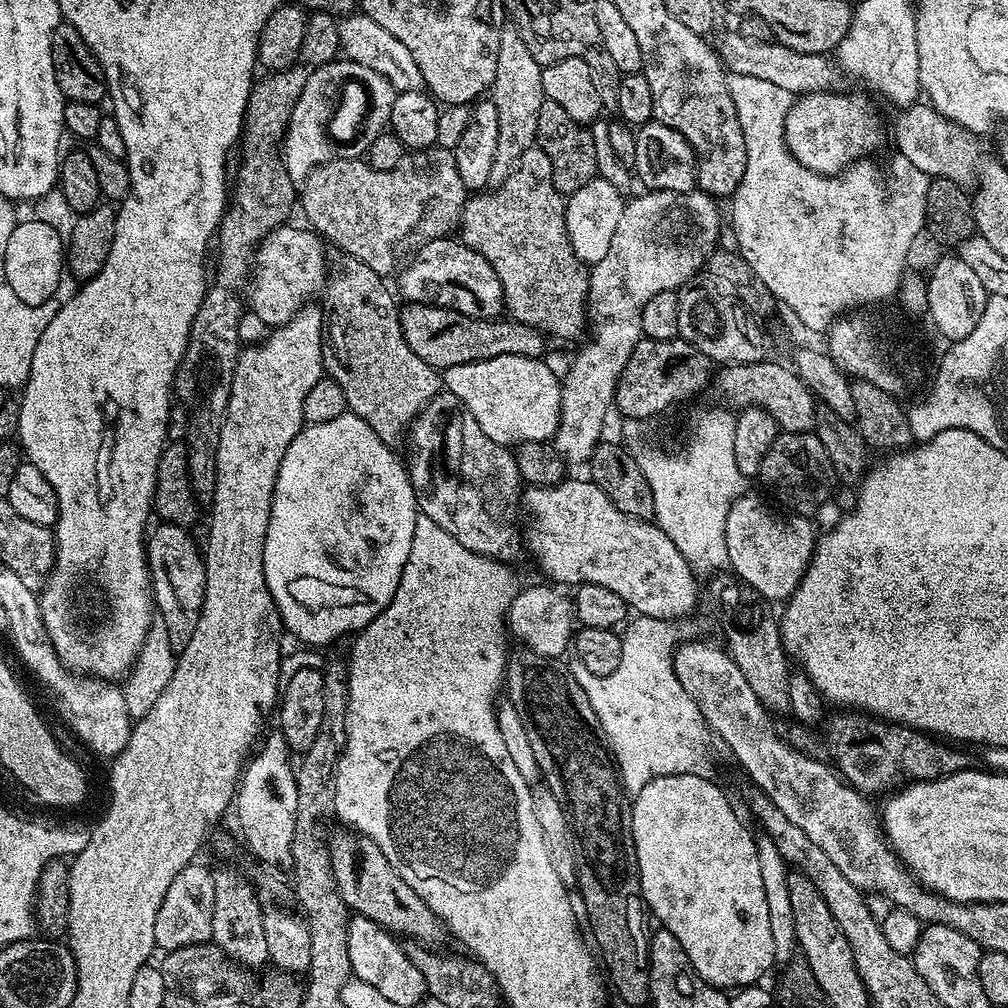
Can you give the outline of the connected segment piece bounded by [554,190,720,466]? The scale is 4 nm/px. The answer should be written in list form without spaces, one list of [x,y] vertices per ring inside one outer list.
[[[655,190],[645,191],[645,196],[633,195],[627,201],[622,210],[622,218],[618,218],[618,230],[614,230],[614,239],[610,241],[610,250],[606,253],[606,258],[602,258],[602,262],[591,265],[590,275],[588,277],[588,319],[591,324],[590,336],[592,332],[592,341],[577,354],[572,360],[572,365],[568,368],[568,373],[562,376],[561,383],[561,412],[560,412],[560,425],[557,427],[554,437],[554,443],[558,454],[564,460],[565,465],[572,466],[572,464],[587,465],[591,461],[594,450],[602,442],[600,436],[604,432],[604,419],[608,416],[608,408],[613,407],[616,398],[616,383],[622,374],[622,370],[626,366],[626,362],[630,358],[630,354],[634,350],[634,346],[644,336],[642,330],[642,310],[646,306],[646,302],[650,302],[650,298],[654,298],[654,294],[662,294],[663,292],[676,292],[677,290],[685,287],[693,279],[692,276],[696,271],[703,269],[708,263],[709,256],[717,251],[720,240],[720,208],[715,199],[709,196],[706,192],[693,190],[691,192],[658,192]]]

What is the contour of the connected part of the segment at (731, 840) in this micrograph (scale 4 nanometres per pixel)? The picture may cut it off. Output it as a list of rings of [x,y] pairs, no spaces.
[[[678,774],[677,776],[663,776],[654,778],[642,786],[640,792],[635,793],[631,801],[632,806],[632,837],[636,847],[636,861],[640,871],[640,894],[649,913],[652,912],[660,919],[659,923],[678,942],[682,942],[682,950],[686,950],[686,958],[694,966],[694,970],[708,984],[721,990],[739,990],[746,988],[750,984],[763,981],[763,976],[767,974],[776,964],[774,954],[774,941],[770,935],[770,917],[766,911],[766,890],[762,890],[762,873],[758,866],[758,850],[756,849],[756,836],[748,833],[746,825],[740,821],[738,813],[732,809],[732,804],[728,801],[728,796],[716,784],[711,784],[708,776],[695,776],[694,774]]]

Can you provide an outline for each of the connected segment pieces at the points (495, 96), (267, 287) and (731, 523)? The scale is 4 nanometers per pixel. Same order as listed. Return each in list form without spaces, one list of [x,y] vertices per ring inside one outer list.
[[[506,26],[500,32],[497,73],[490,89],[490,99],[498,113],[498,141],[488,179],[489,187],[501,185],[512,173],[522,154],[536,144],[538,113],[546,98],[542,90],[541,70],[542,65],[528,51],[519,29]]]
[[[282,224],[266,234],[264,241],[256,248],[254,263],[250,268],[252,277],[246,288],[246,304],[268,326],[287,322],[326,284],[329,261],[326,256],[324,260],[325,241],[315,231],[307,227],[295,228],[294,224]]]
[[[745,494],[736,501],[728,518],[731,571],[770,602],[784,602],[794,594],[808,568],[818,539],[818,532],[812,529],[813,521],[809,517],[780,512],[775,512],[766,501]]]

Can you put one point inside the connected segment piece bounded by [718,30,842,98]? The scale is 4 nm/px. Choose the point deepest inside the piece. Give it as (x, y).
(798, 73)

